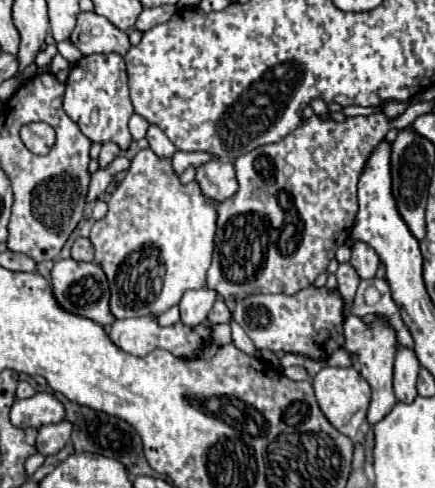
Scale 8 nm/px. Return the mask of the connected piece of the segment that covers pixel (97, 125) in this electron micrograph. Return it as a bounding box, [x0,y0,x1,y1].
[64,54,134,150]

